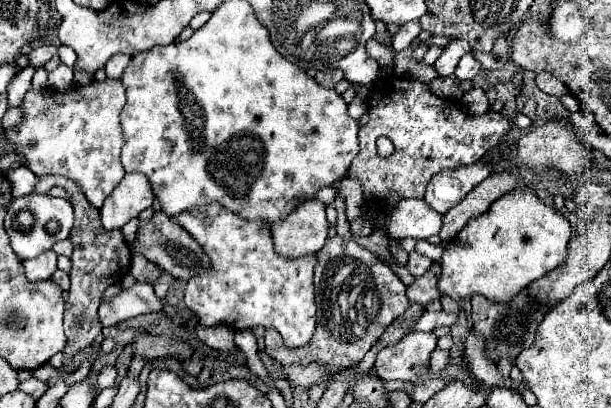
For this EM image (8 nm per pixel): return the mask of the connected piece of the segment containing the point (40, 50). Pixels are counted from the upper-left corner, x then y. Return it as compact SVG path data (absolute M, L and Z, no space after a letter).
M43 45L43 47L37 47L29 53L29 65L31 67L43 67L53 55L57 55L57 47L53 45Z

